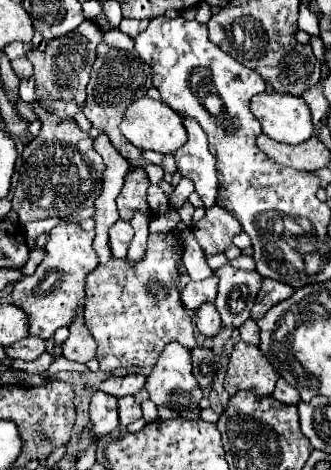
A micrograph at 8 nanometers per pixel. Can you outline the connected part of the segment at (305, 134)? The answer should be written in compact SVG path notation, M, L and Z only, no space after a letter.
M262 92L250 100L250 112L260 122L262 132L276 142L298 144L314 136L310 108L300 96Z

